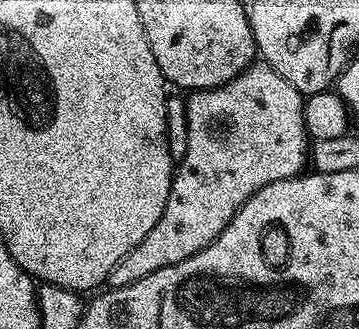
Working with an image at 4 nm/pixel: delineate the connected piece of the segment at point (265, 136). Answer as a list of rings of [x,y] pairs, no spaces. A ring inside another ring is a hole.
[[[263,61],[253,62],[224,87],[187,96],[188,152],[172,177],[166,209],[150,233],[108,274],[107,286],[128,287],[166,265],[194,257],[230,225],[234,213],[266,185],[294,179],[310,159],[310,136],[304,123],[306,99],[286,77]]]

